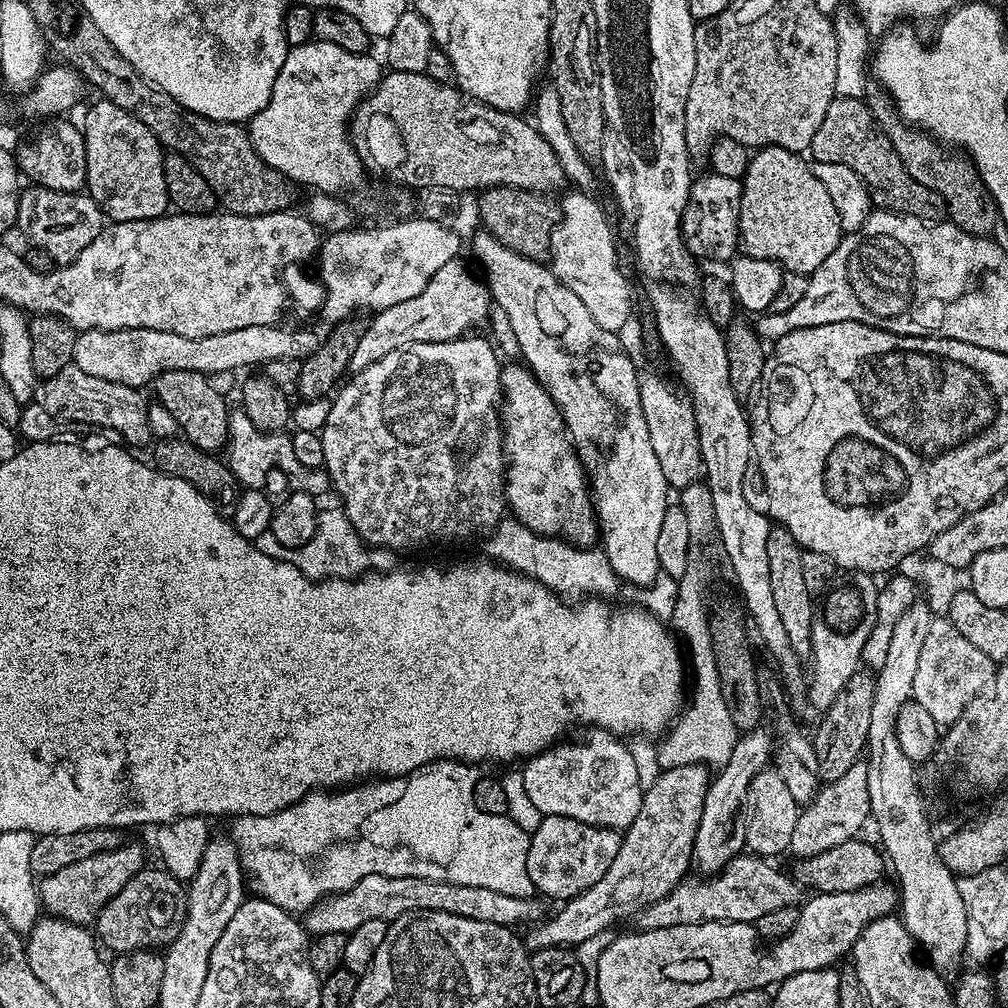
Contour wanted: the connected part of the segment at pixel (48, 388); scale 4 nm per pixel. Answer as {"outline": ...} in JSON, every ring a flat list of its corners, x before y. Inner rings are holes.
{"outline":[[71,363,43,381,42,396,43,392,42,406,57,422,69,420,72,424,93,424,96,428,109,428,117,432,125,440,121,441,128,446,144,444,153,439,148,421,148,404,135,388,127,388,118,382,106,382,106,378,94,378]]}

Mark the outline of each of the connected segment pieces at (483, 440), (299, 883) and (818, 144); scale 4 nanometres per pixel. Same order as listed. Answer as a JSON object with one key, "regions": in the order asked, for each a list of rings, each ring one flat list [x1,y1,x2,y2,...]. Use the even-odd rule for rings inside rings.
{"regions":[[[465,334,460,339,450,342,414,342,410,346,390,350,390,354,378,358,378,362,355,373,351,377,353,380,348,385,345,383,331,397,330,414,323,428,318,432,325,454,322,468,330,484,332,480,333,490,340,495,339,507,352,523,352,530,361,541,365,540,366,543,373,544,376,548,393,548,396,552,408,552,411,548,432,548,435,544,464,544,467,540,478,539,479,536,487,537,500,525,500,521,505,519,504,470,506,461,504,459,504,429,500,422,502,360,496,357,495,350,482,337,476,335]],[[437,760,407,776,376,778,343,790,317,790,296,804,269,816,238,816,231,821,230,839,236,847,246,884,257,897,274,902,293,914,307,913,321,900,350,890,370,874,398,878,430,878,458,886,482,886,514,898,533,895,530,874,526,874,526,854,531,832,541,825,543,816,527,797,521,771,501,775,506,795,507,816,482,814,474,806,474,786,478,772,473,765,458,760]],[[837,96,830,102,830,110,826,110,826,118,822,118,822,126,818,126,818,134,812,139,810,156,815,162,838,162,850,166,850,170,862,178,877,209,898,212,901,216,917,216,929,222,945,219,944,199,934,194,934,190,922,186,922,182,910,178,910,170,902,166,898,150,894,150,890,138,880,129,863,99]]]}

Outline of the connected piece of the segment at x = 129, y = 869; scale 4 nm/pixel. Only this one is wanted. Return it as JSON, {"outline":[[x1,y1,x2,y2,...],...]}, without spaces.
{"outline":[[121,843,113,852,90,854,90,858,82,858,82,862,74,862,71,866,62,866,62,870,43,877,39,881,38,891,43,911,50,916,57,916,71,924,91,925,96,916,138,874,146,867,144,848,140,844]]}

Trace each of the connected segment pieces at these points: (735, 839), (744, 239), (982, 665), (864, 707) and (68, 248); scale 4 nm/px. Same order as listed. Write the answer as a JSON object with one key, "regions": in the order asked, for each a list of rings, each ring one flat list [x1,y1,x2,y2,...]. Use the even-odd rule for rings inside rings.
{"regions":[[[757,726,752,731,745,731,739,737,737,745,734,746,733,754,730,760,726,762,724,767,721,767,715,775,711,777,710,785,708,787,708,794,704,799,702,806,702,818,700,825,696,831,696,840,692,844,692,859,694,861,694,868,700,874,715,874,721,872,735,856,741,855,745,851,746,845,744,842,744,825,743,819,736,820,736,815,741,815,742,809,745,807,748,799,748,787,750,782,754,782,754,778,763,770,769,767,770,761,774,756,774,738,769,732,769,729,764,726]],[[769,144,761,148,748,161,748,168,742,177,740,190,740,242,743,255,758,259,772,260,784,272,811,274,834,254,840,245,842,233,838,222,838,210,826,191,826,186,818,182,812,173,812,164,799,152,791,152]],[[933,618,922,655,918,658,912,700,928,711,937,724,950,726,960,717,962,710,966,710,968,703,991,685,993,675,993,660,964,638,949,619]],[[871,671,856,672,842,690,838,690,838,698,830,702,830,706,819,717,820,725,816,728,816,736,812,746,816,751,819,779,831,782,842,778,850,766,861,759,868,747,867,735,870,727,870,710,873,709,876,677]],[[39,186,25,187,20,193,18,218,16,219,19,231,24,231,24,236,36,248,41,248,56,266,66,266,106,226,106,217,100,207,92,201,92,197,80,192,59,192]]]}

